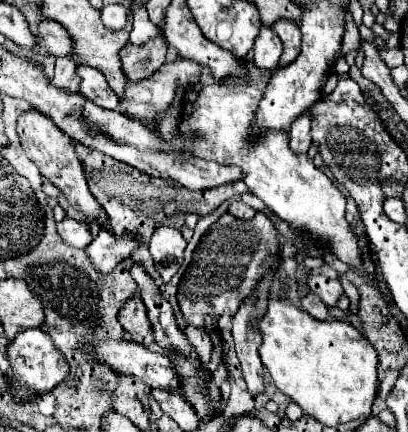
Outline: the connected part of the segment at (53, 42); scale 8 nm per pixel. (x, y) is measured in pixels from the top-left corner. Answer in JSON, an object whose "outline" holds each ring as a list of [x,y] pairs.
{"outline":[[[44,21],[40,27],[40,39],[46,45],[48,53],[54,57],[66,57],[72,53],[72,37],[70,33],[56,21]]]}

